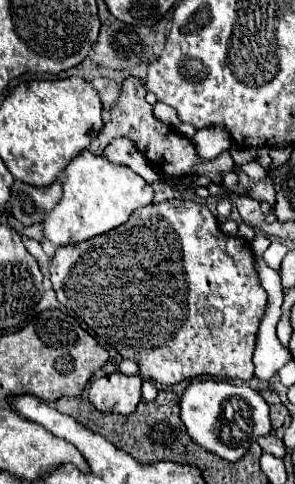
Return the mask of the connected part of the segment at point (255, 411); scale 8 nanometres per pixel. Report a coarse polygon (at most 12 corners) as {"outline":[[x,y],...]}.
{"outline":[[193,381],[181,419],[231,463],[271,431],[247,383]]}

